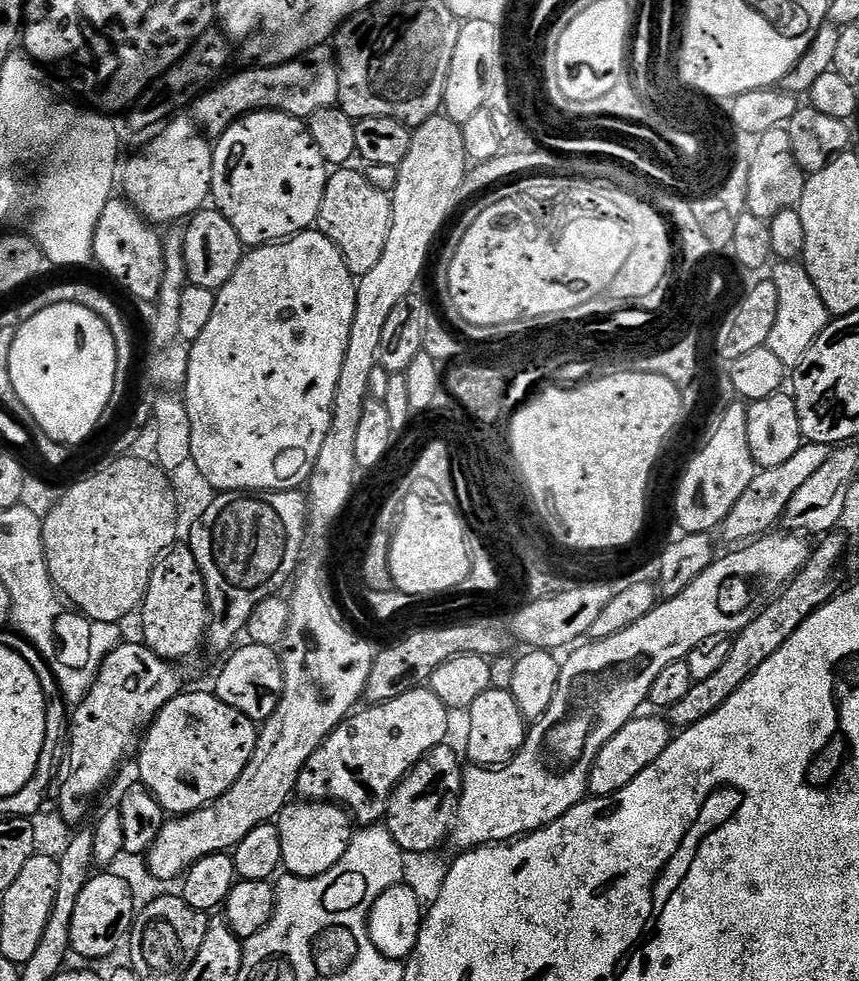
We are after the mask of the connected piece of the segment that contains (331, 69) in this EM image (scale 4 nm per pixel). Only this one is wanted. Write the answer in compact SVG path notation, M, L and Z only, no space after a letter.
M328 46L311 48L285 64L248 66L245 72L230 76L202 93L190 108L197 125L212 138L218 138L235 120L257 110L307 118L318 110L337 107L340 98L340 66L335 51Z

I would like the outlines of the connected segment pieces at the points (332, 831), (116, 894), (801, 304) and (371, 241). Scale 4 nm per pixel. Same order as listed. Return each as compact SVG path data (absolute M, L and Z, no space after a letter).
M289 802L280 811L278 827L282 838L282 868L289 876L321 876L346 854L352 842L353 821L341 805L331 802Z
M93 875L86 882L78 903L74 906L74 919L70 921L70 946L75 955L84 960L104 960L129 939L132 922L136 919L138 903L132 897L132 888L120 876Z
M780 262L775 266L777 268L770 273L770 279L778 290L778 318L774 318L774 330L770 330L766 347L774 350L785 369L795 370L802 362L806 350L814 346L814 338L818 338L818 334L822 334L828 325L830 313L818 290L814 290L814 282L810 282L810 274L803 263Z
M340 166L329 175L315 227L338 246L338 254L342 254L350 274L359 278L378 266L382 250L386 250L386 238L390 238L392 225L392 198L389 193L378 190L363 171L354 169Z

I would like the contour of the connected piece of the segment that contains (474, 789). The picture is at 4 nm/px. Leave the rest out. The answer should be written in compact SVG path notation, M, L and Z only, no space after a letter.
M765 534L735 550L728 550L732 552L725 556L723 553L713 560L707 570L698 574L698 578L682 590L682 594L657 603L655 608L638 618L634 626L626 626L626 630L610 638L581 643L572 650L577 652L569 651L568 661L565 659L560 665L554 702L550 702L550 710L546 710L546 714L542 714L542 718L527 729L524 744L516 757L494 768L464 768L464 785L460 791L456 822L450 833L451 843L456 843L457 849L467 850L519 840L521 836L553 824L585 799L589 795L588 775L596 755L602 746L606 746L606 742L610 742L610 738L614 738L614 734L618 734L618 730L622 730L622 726L626 726L626 722L634 719L643 709L640 707L645 707L650 686L654 686L654 678L658 678L659 672L670 666L670 662L687 658L694 646L702 642L713 640L716 636L735 637L737 632L750 626L752 619L800 573L810 551L810 544L804 541L807 539L800 534L776 535Z

